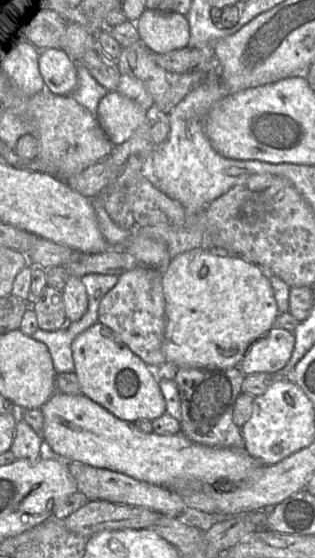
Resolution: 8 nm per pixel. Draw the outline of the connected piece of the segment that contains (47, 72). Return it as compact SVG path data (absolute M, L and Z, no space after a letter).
M62 49L41 50L39 71L52 94L70 97L78 87L76 63Z

